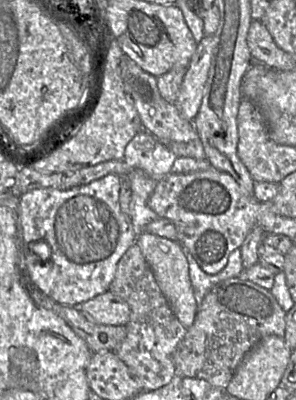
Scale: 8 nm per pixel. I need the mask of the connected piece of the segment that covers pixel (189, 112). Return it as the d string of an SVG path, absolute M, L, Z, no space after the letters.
M204 36L197 44L174 103L182 118L193 122L204 94L214 50L214 36Z

